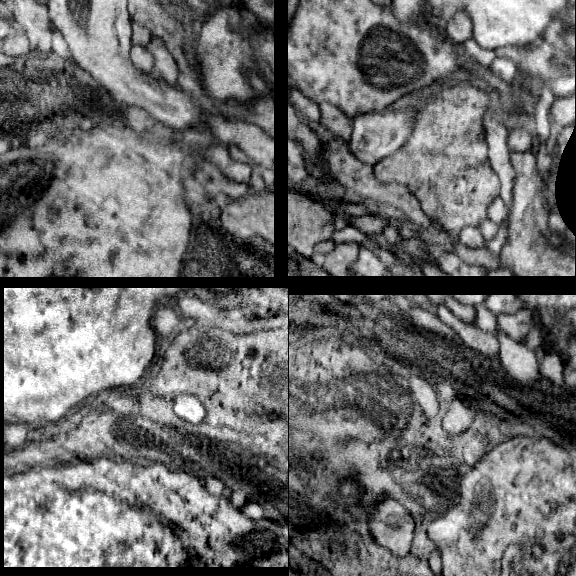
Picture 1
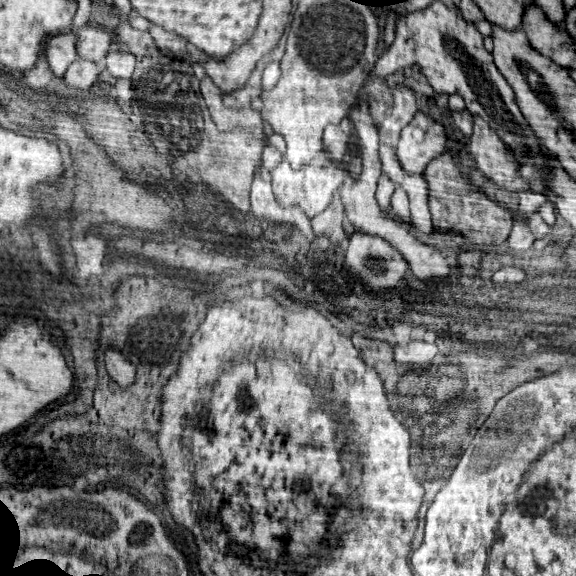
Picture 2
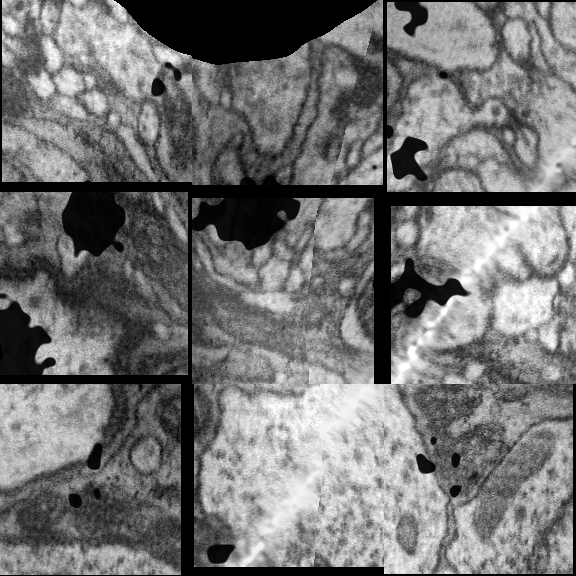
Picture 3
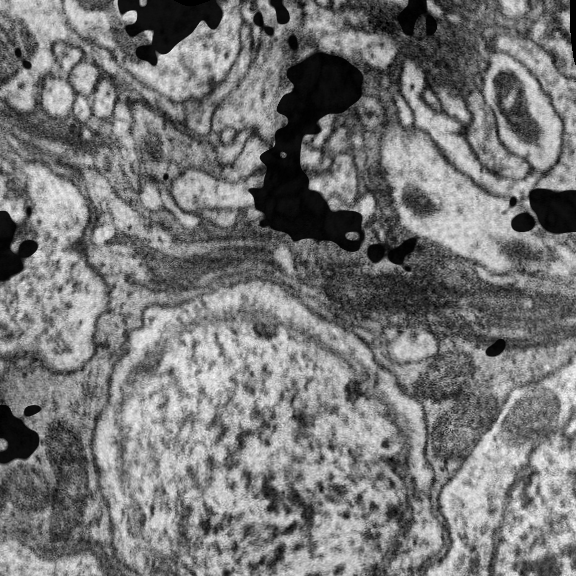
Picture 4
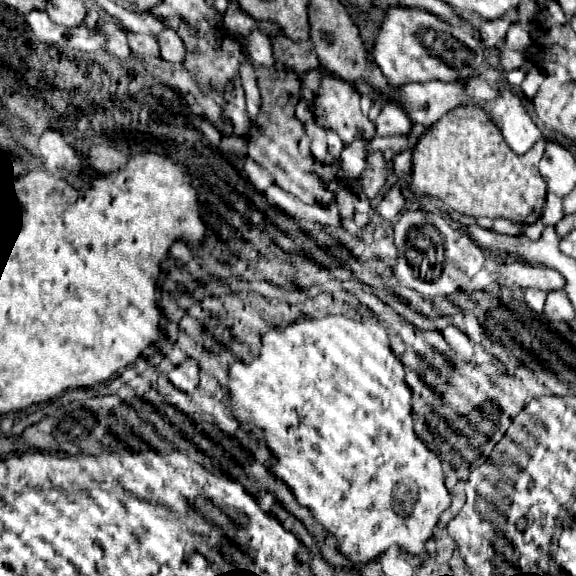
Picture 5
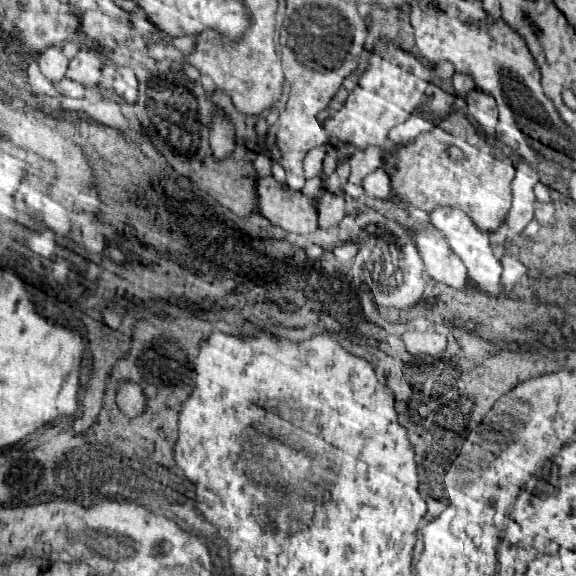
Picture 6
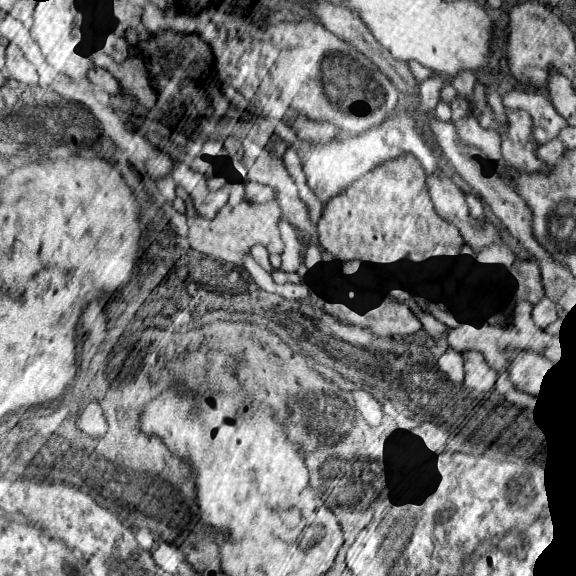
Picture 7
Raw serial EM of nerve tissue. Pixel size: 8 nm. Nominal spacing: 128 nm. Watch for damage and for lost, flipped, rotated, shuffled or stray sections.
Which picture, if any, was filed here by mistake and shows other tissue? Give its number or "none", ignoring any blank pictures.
none

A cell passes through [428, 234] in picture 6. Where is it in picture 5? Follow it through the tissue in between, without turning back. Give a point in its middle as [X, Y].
[525, 276]

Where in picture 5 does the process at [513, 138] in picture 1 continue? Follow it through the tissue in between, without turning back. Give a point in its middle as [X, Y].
[559, 167]

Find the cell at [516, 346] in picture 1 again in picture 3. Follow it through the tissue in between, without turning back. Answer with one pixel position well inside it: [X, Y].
[549, 336]

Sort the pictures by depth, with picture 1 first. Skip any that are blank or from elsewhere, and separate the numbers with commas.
1, 7, 5, 3, 6, 2, 4

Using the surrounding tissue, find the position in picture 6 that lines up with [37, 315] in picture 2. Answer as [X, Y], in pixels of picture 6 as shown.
[37, 327]

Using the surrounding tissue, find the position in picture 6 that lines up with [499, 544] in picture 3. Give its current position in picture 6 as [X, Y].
[471, 527]

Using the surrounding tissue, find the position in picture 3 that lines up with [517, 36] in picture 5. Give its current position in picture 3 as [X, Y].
[511, 89]

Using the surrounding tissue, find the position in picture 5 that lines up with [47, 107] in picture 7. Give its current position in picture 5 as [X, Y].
[127, 74]

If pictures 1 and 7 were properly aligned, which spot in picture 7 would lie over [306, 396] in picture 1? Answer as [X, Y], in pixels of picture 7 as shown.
[234, 394]

